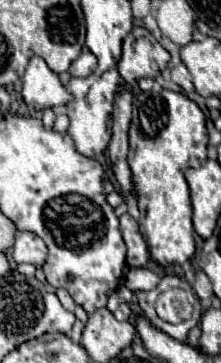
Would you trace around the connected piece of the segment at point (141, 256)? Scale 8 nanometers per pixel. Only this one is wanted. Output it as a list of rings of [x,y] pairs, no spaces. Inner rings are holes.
[[[125,213],[119,218],[121,229],[121,235],[123,235],[123,241],[127,245],[127,265],[129,267],[143,267],[149,259],[149,253],[147,253],[147,245],[137,229],[137,221]]]

